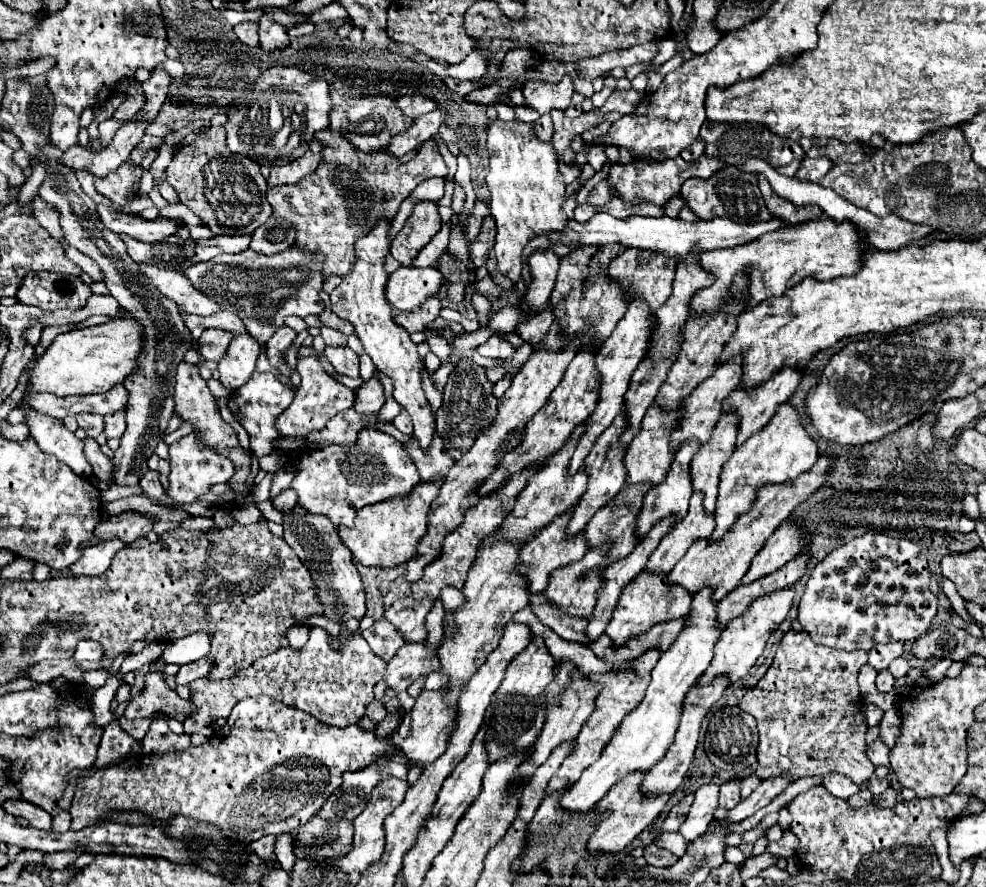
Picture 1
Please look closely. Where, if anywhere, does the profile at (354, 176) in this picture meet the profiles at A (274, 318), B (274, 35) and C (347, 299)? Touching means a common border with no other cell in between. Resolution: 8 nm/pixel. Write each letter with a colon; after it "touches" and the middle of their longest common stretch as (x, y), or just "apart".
A: touches (305, 249)
B: apart
C: touches (361, 238)

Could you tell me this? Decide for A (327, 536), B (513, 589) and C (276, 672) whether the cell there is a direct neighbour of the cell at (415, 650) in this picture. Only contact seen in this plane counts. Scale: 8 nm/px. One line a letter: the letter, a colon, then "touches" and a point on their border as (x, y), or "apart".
A: apart
B: touches (438, 660)
C: touches (386, 671)

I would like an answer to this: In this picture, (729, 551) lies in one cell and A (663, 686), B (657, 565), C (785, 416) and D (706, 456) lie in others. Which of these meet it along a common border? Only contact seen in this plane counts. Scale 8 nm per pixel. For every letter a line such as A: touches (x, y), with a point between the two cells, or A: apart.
A: touches (710, 588)
B: touches (687, 551)
C: touches (756, 495)
D: apart

